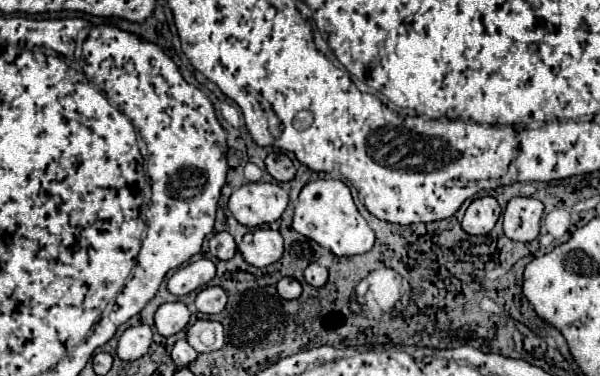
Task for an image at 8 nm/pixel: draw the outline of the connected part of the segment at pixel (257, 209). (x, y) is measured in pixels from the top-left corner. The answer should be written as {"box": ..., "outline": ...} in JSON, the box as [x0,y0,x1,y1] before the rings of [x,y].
{"box":[228,181,288,227],"outline":[[[256,181],[238,187],[230,199],[228,209],[246,227],[260,227],[280,219],[288,205],[288,191],[278,183]]]}

